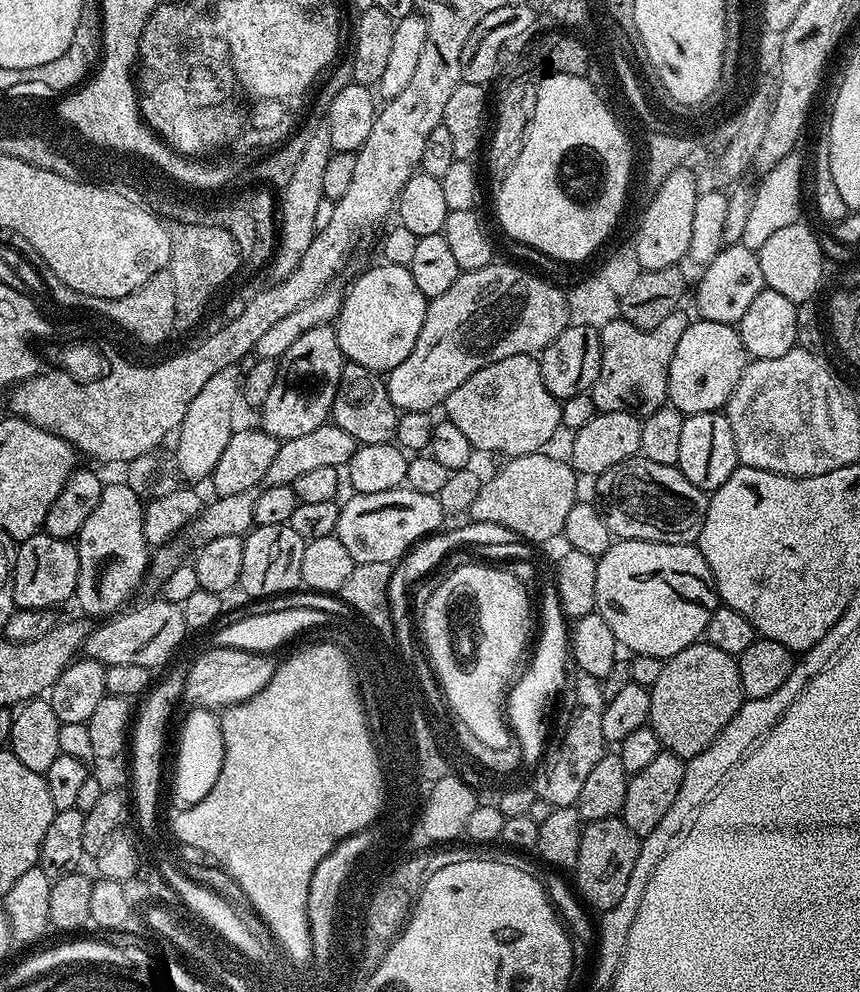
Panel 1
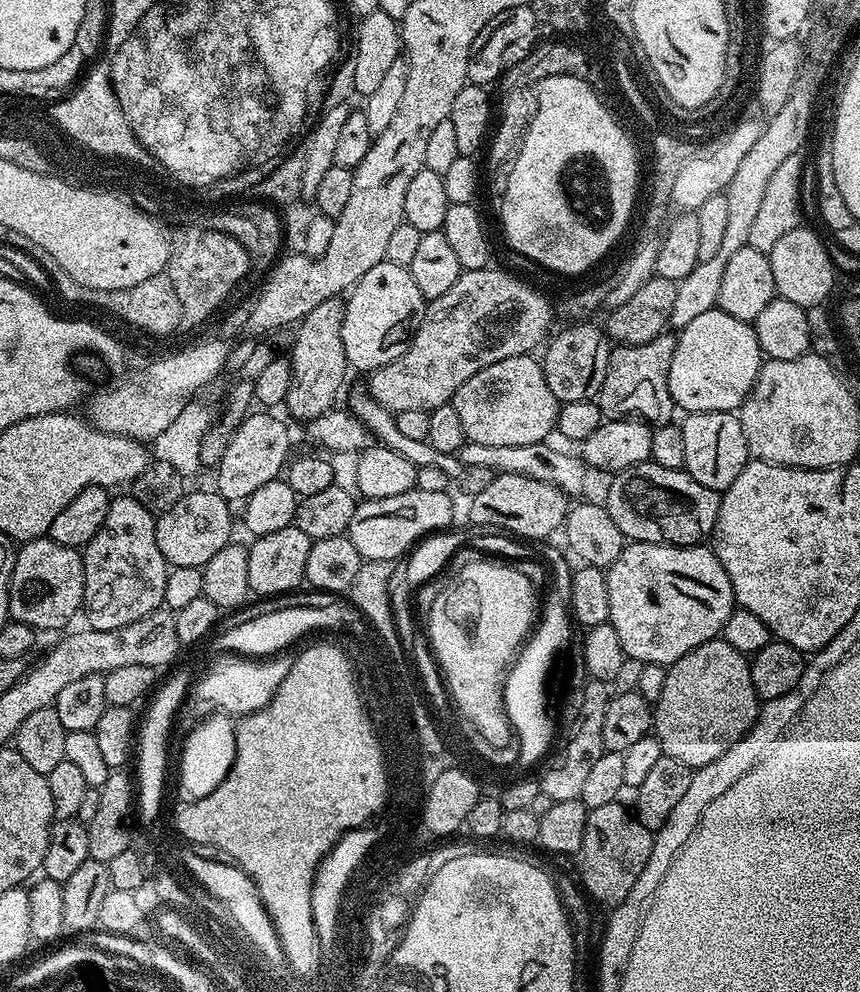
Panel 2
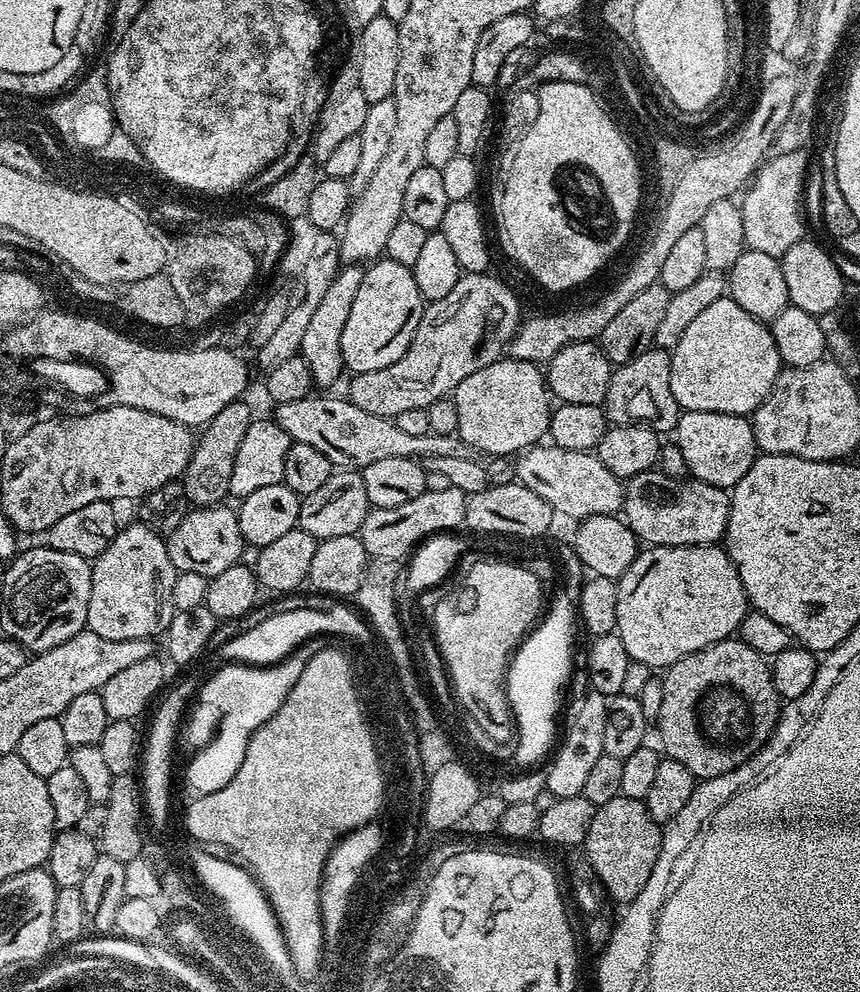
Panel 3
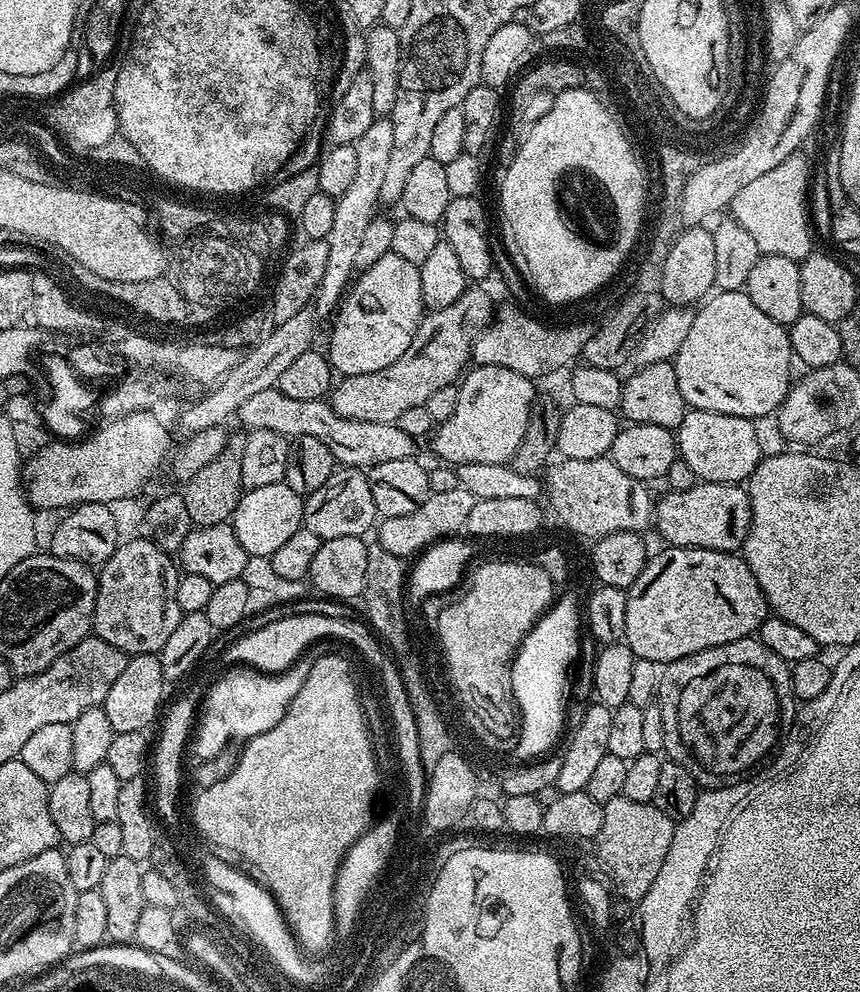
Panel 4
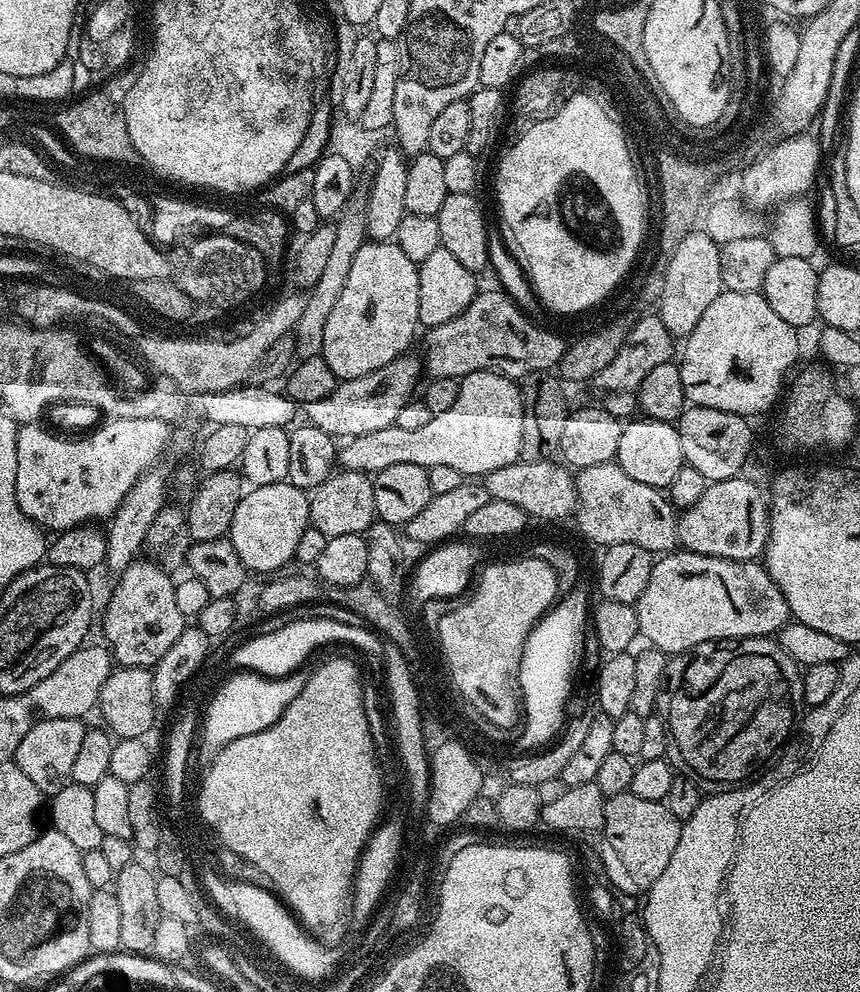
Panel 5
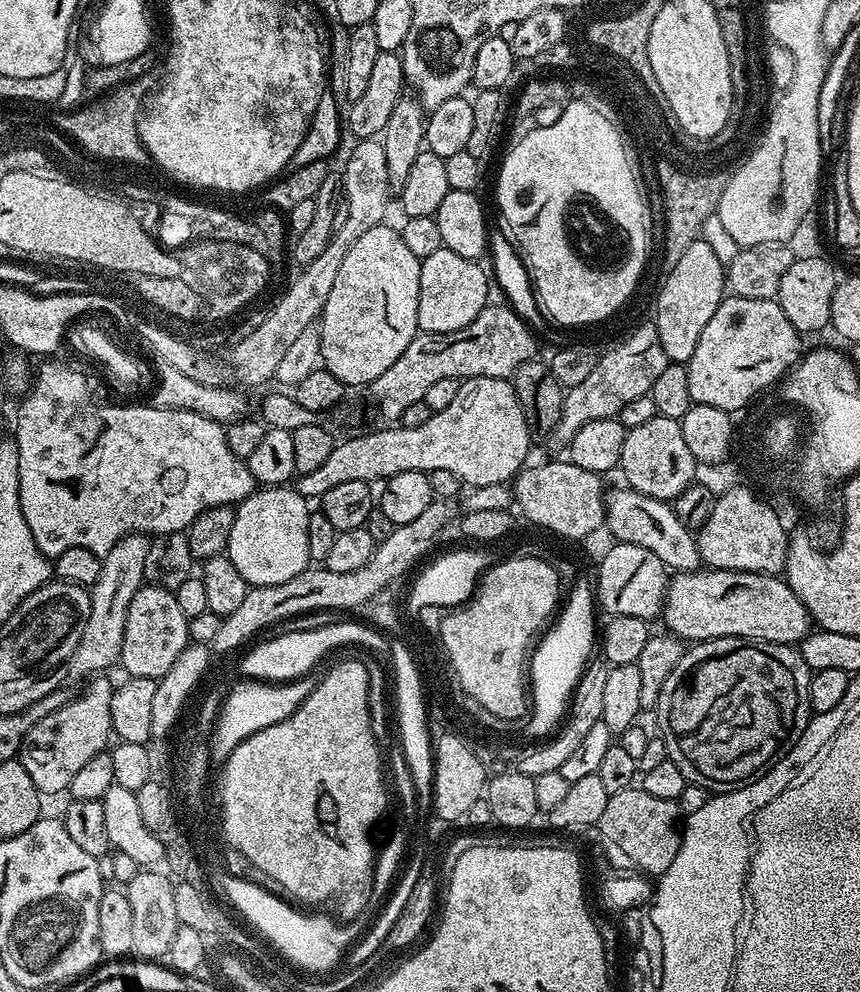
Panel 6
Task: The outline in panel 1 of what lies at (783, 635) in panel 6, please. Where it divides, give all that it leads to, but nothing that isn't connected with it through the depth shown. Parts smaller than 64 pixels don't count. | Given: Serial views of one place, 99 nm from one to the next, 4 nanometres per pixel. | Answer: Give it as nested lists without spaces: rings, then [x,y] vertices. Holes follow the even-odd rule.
[[[617,539],[606,550],[606,554],[599,556],[596,562],[598,570],[598,582],[594,582],[594,594],[596,595],[596,611],[602,618],[606,618],[606,626],[610,626],[617,645],[621,649],[629,648],[629,653],[637,656],[649,656],[666,661],[674,654],[686,650],[686,646],[697,643],[703,637],[706,630],[706,622],[710,622],[710,614],[718,607],[716,583],[710,574],[710,566],[706,566],[706,558],[702,558],[699,547],[696,544],[659,544],[658,542],[646,542],[645,540]]]

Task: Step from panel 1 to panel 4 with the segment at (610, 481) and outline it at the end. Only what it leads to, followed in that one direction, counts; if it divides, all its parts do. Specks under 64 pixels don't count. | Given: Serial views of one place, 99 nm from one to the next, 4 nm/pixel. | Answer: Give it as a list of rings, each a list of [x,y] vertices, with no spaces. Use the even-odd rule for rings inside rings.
[[[698,482],[690,490],[674,492],[665,491],[665,496],[655,501],[654,528],[660,531],[660,536],[668,546],[678,548],[709,548],[719,552],[739,553],[744,547],[744,539],[748,536],[748,527],[752,521],[750,498],[747,487],[739,484],[710,484]]]

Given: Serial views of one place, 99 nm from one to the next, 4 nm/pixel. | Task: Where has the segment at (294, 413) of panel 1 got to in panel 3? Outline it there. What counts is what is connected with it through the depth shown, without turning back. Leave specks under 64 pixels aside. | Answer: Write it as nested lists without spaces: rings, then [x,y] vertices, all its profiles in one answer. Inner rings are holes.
[[[348,264],[341,267],[340,273],[332,279],[322,302],[314,309],[310,323],[306,326],[306,335],[302,338],[299,355],[303,356],[306,366],[310,366],[313,385],[328,390],[332,383],[339,378],[340,372],[345,371],[342,358],[342,329],[350,319],[350,309],[354,306],[354,298],[358,295],[358,286],[362,286],[365,269],[360,264]]]

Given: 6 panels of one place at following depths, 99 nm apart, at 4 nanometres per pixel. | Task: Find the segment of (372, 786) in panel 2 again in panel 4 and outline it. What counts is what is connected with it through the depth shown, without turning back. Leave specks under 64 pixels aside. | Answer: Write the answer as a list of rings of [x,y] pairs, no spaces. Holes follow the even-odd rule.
[[[319,656],[314,666],[309,667],[306,682],[302,682],[302,690],[294,694],[292,706],[286,710],[273,729],[247,741],[240,752],[240,757],[235,757],[228,779],[217,784],[211,791],[205,791],[198,798],[198,807],[195,811],[202,831],[208,833],[211,841],[216,842],[218,849],[228,852],[237,852],[244,860],[252,860],[256,868],[260,868],[259,879],[263,881],[269,892],[280,907],[292,937],[309,957],[320,958],[332,951],[336,941],[335,930],[335,888],[336,875],[343,862],[344,855],[364,831],[373,823],[374,807],[372,806],[372,784],[376,784],[376,775],[372,773],[372,756],[369,756],[368,740],[364,734],[364,724],[360,724],[360,708],[356,708],[356,696],[352,696],[352,680],[348,679],[348,668],[340,664],[340,660],[331,660],[328,656]]]

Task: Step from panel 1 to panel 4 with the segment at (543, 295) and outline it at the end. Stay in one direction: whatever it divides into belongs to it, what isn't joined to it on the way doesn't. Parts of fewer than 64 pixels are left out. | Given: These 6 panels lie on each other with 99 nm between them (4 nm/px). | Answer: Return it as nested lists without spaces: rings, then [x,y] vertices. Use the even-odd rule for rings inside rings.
[[[468,286],[458,298],[458,302],[450,302],[450,306],[429,311],[421,319],[418,330],[406,346],[402,358],[390,362],[390,366],[382,366],[382,370],[374,370],[374,374],[354,374],[335,381],[330,393],[332,409],[342,418],[350,418],[358,422],[386,422],[394,424],[396,419],[410,410],[410,406],[422,406],[430,398],[430,394],[438,391],[438,386],[456,384],[462,373],[472,360],[472,343],[480,337],[480,331],[486,327],[494,315],[492,296],[484,286]]]

